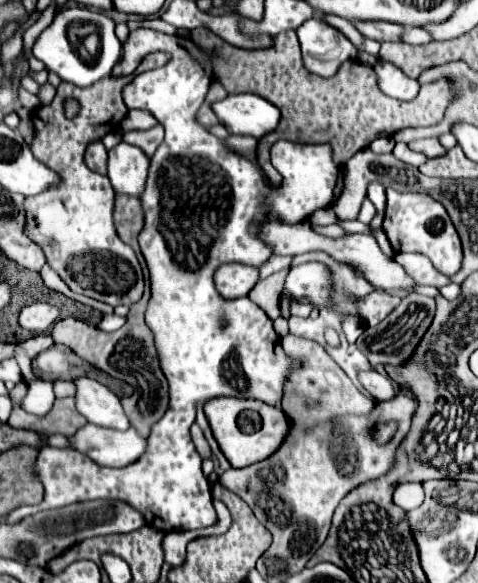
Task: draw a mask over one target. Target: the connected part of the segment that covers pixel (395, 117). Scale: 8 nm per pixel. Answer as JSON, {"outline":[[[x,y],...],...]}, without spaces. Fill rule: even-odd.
{"outline":[[[193,29],[191,39],[207,49],[215,51],[215,79],[229,93],[259,93],[263,99],[271,101],[281,111],[279,127],[259,139],[257,161],[273,187],[281,185],[281,175],[275,173],[269,161],[269,149],[275,141],[287,139],[295,143],[329,143],[333,147],[333,157],[337,163],[345,165],[359,149],[369,147],[377,137],[390,137],[405,127],[427,127],[437,125],[453,101],[455,91],[446,79],[431,81],[421,85],[419,93],[411,101],[399,101],[387,97],[379,89],[377,75],[371,67],[361,65],[359,61],[345,61],[341,73],[333,79],[321,79],[305,71],[301,63],[299,41],[293,31],[275,37],[275,45],[265,51],[245,51],[237,49],[209,29]]]}

